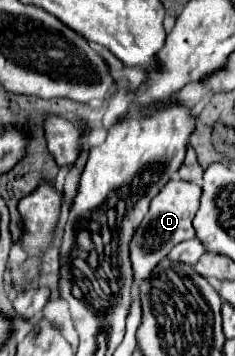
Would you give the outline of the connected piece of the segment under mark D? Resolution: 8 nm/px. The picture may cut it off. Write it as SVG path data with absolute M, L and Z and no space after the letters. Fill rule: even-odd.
M169 180L165 188L153 198L151 210L147 212L145 220L141 222L139 230L135 232L131 240L131 264L133 264L135 278L139 280L147 278L151 270L169 254L169 250L175 244L195 236L191 220L197 212L199 200L201 200L201 186L193 182L185 182L185 180Z

